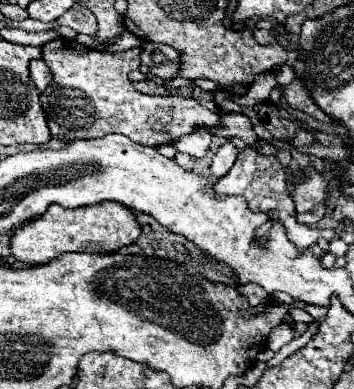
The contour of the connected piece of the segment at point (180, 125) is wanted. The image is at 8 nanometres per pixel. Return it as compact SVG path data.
M64 37L42 45L42 59L54 73L52 83L40 97L52 139L74 141L122 133L136 143L158 147L174 143L202 125L216 127L220 121L218 111L202 107L192 97L150 97L138 93L132 87L128 73L140 67L140 53L142 47L134 47L122 53L98 51Z

